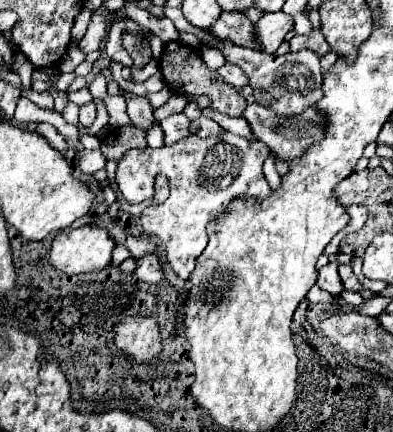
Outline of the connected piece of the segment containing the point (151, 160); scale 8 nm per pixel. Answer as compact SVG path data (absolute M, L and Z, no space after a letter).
M224 131L224 137L188 137L172 147L162 149L132 149L122 161L128 161L130 171L158 171L168 177L170 196L164 203L142 211L140 221L146 235L154 237L164 251L166 261L172 265L180 279L188 279L196 257L204 251L208 237L206 225L222 215L232 199L254 197L258 203L272 193L264 179L262 163L268 157L268 147L246 141L244 137Z

